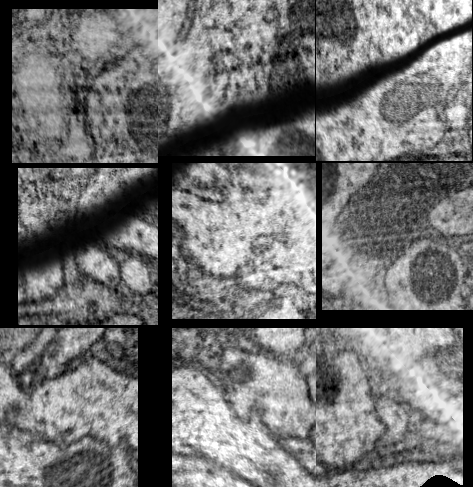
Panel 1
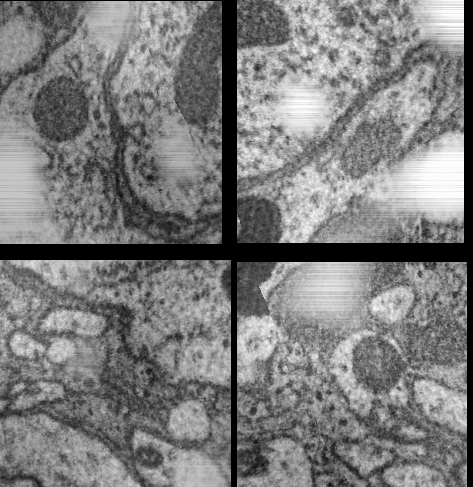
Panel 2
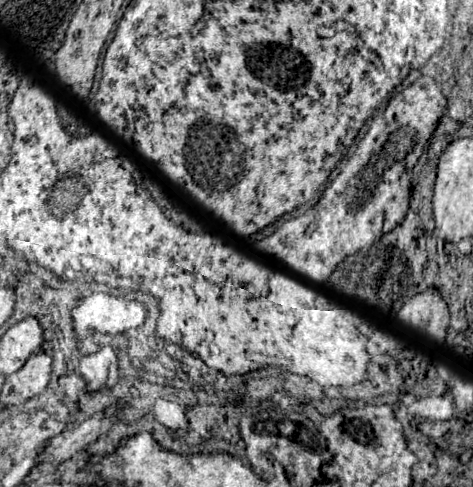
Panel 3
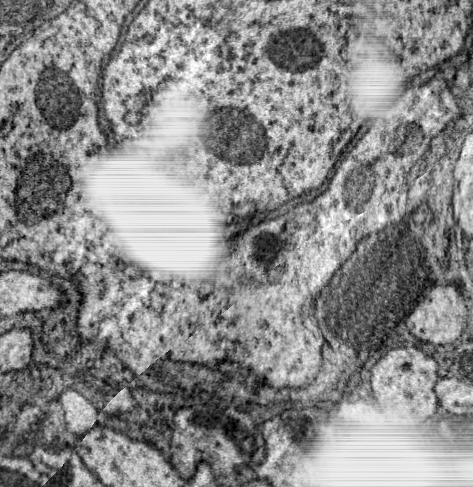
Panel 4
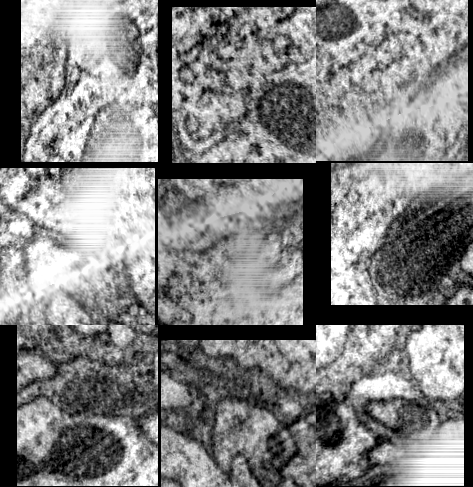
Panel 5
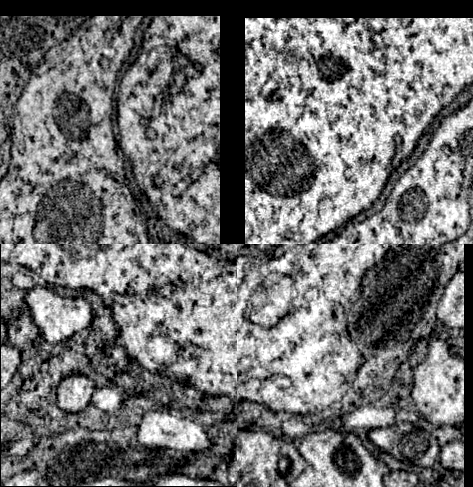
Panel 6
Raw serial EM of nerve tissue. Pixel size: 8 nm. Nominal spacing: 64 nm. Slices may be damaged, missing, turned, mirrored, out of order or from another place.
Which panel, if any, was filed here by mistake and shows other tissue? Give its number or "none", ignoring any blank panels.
none

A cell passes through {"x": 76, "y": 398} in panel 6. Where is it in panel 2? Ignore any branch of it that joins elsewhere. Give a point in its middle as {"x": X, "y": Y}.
{"x": 25, "y": 347}

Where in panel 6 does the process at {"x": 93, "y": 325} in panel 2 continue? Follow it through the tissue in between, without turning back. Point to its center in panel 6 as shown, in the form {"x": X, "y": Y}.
{"x": 57, "y": 318}

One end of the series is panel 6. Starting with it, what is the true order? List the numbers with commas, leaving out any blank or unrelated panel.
6, 5, 4, 3, 1, 2

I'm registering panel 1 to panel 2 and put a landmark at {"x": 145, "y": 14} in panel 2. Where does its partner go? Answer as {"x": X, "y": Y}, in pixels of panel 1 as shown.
{"x": 229, "y": 10}

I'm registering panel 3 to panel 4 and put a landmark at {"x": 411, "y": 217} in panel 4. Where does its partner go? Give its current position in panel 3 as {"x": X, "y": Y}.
{"x": 390, "y": 240}

